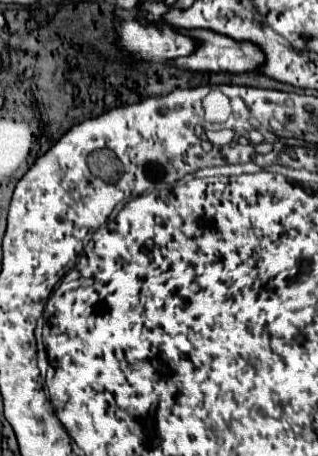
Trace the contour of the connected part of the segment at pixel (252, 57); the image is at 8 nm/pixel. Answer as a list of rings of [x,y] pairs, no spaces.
[[[178,28],[178,32],[192,38],[196,42],[196,50],[186,58],[176,58],[174,62],[168,62],[170,66],[182,68],[182,70],[196,70],[196,72],[232,72],[232,74],[240,74],[240,72],[254,72],[264,62],[264,54],[260,52],[260,48],[250,44],[250,42],[236,42],[236,40],[232,40],[228,36],[222,36],[218,32],[212,32],[212,30],[184,30],[184,28]]]

